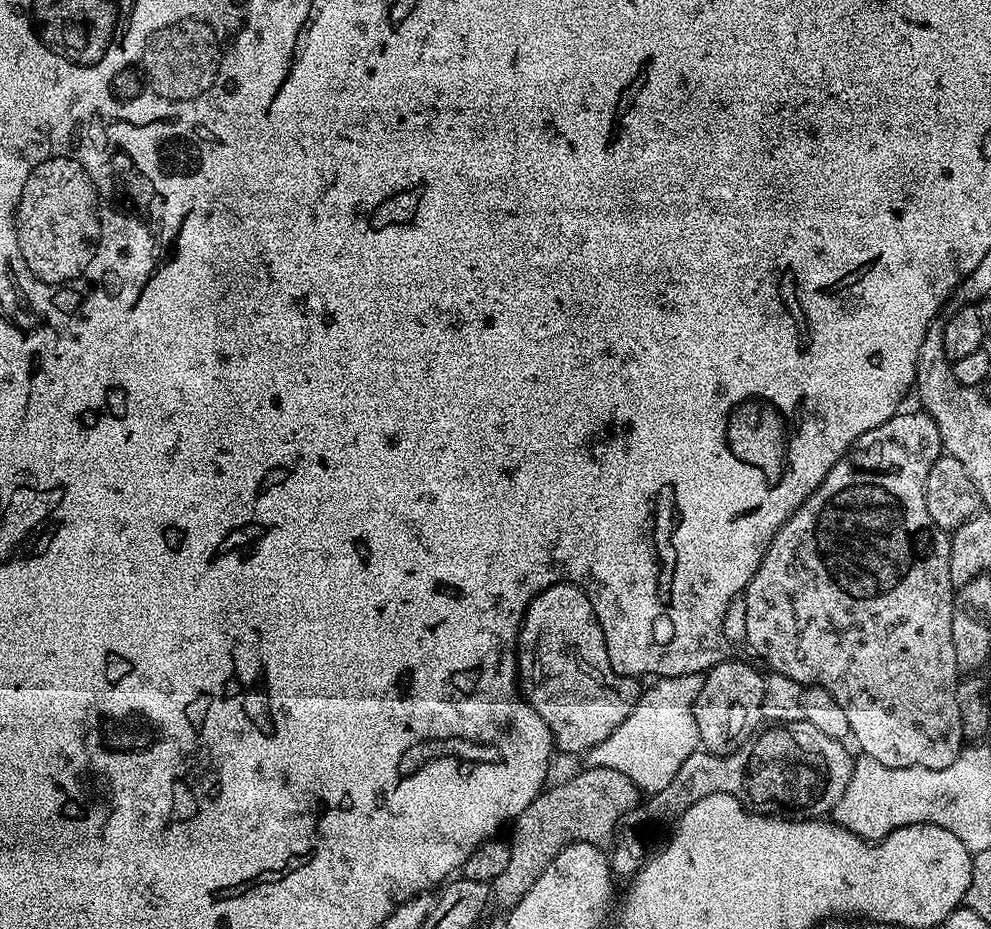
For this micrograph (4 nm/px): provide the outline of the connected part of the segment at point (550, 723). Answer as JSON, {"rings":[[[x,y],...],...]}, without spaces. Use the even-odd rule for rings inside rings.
{"rings":[[[555,584],[529,602],[520,624],[520,636],[516,639],[516,670],[521,693],[538,718],[546,722],[557,753],[587,754],[598,742],[606,742],[606,738],[626,722],[642,691],[637,677],[621,676],[617,668],[610,666],[606,638],[594,614],[594,606],[587,592],[577,584]]]}

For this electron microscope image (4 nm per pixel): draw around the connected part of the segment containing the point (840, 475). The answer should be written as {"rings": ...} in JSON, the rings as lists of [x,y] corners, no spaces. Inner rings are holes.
{"rings":[[[901,411],[882,422],[882,426],[866,430],[866,434],[856,439],[851,449],[832,467],[830,474],[826,474],[818,490],[814,490],[814,494],[806,498],[804,505],[780,527],[754,578],[750,578],[748,587],[742,593],[746,602],[744,640],[769,664],[767,667],[771,671],[786,674],[786,678],[794,678],[794,682],[805,686],[822,686],[822,690],[835,698],[850,721],[851,739],[856,739],[863,755],[874,758],[874,762],[882,762],[882,766],[887,768],[942,770],[960,756],[960,749],[965,747],[966,739],[956,697],[958,669],[952,633],[954,589],[950,582],[950,536],[936,525],[934,518],[930,518],[930,510],[926,510],[926,478],[930,474],[930,466],[934,466],[934,462],[942,454],[942,445],[936,423],[927,412],[915,411]]]}

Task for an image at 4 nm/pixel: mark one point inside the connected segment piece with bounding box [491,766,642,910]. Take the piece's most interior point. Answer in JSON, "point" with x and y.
{"point":[588,807]}

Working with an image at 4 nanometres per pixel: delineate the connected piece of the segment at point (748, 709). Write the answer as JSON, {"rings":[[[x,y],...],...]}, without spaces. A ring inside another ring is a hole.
{"rings":[[[729,658],[703,673],[704,685],[694,702],[694,722],[698,726],[700,748],[716,756],[729,756],[742,747],[761,727],[764,676],[756,668]]]}

